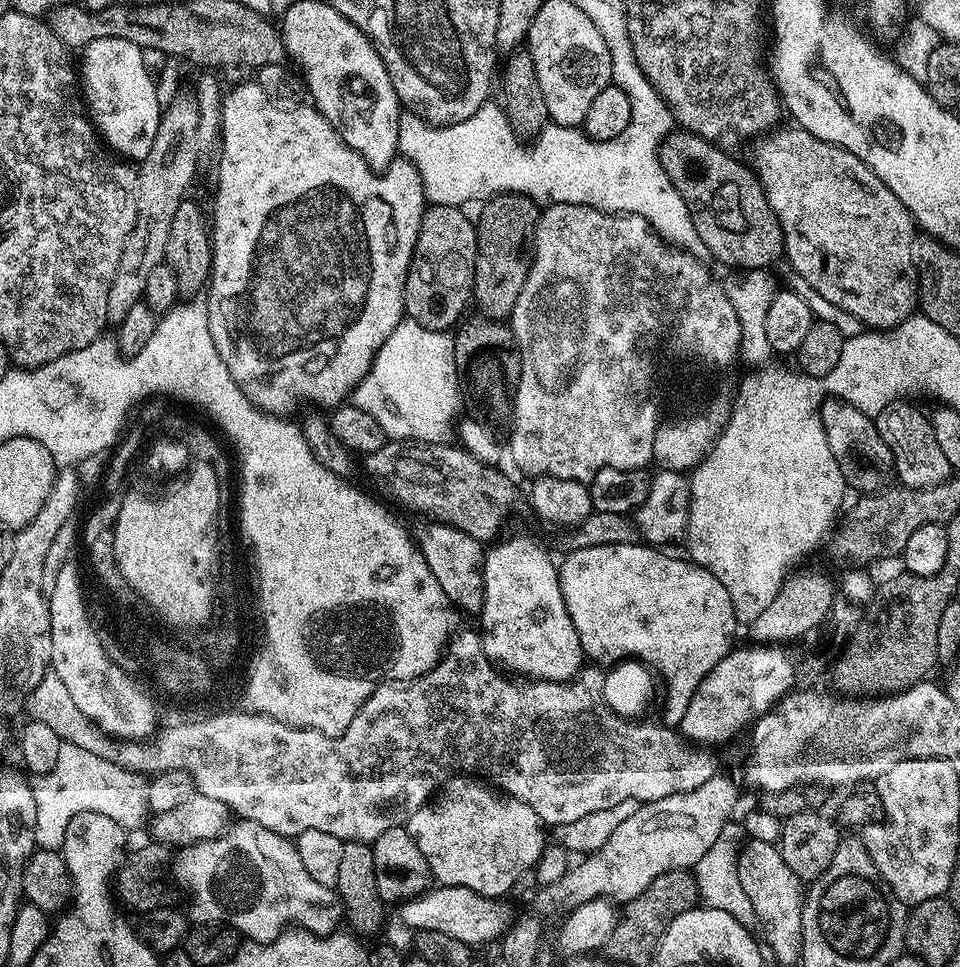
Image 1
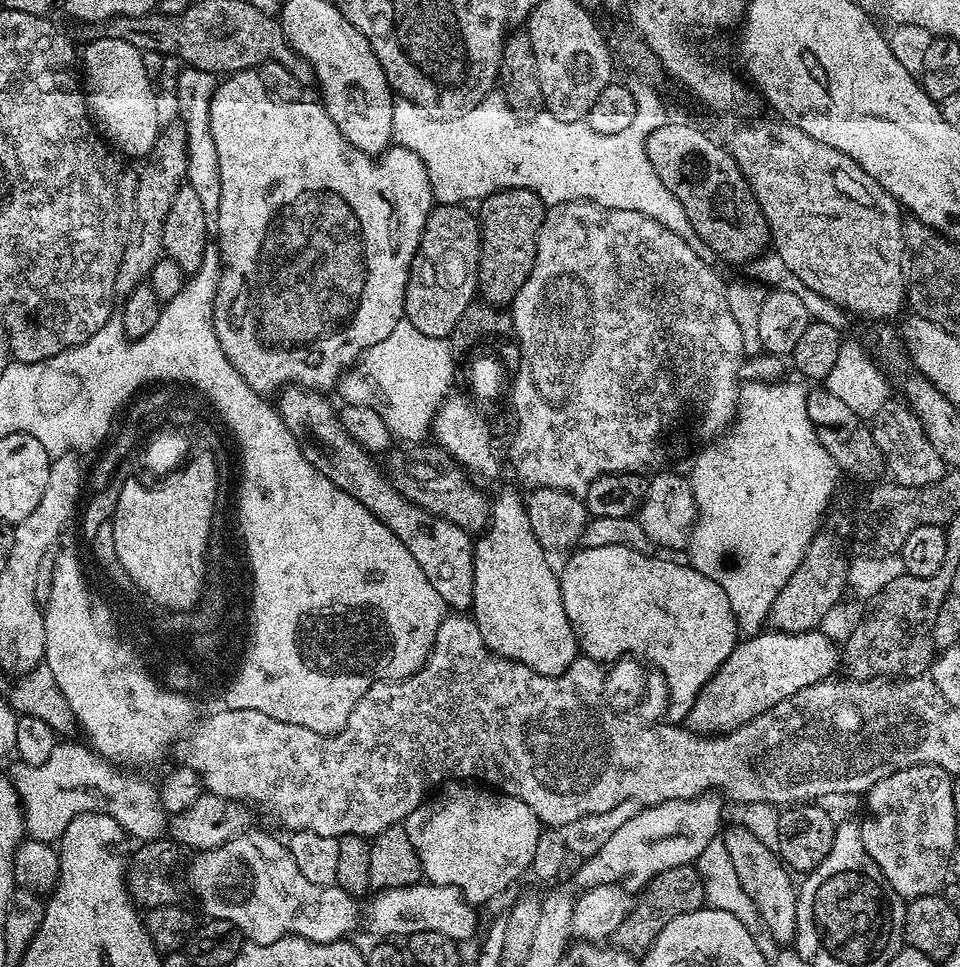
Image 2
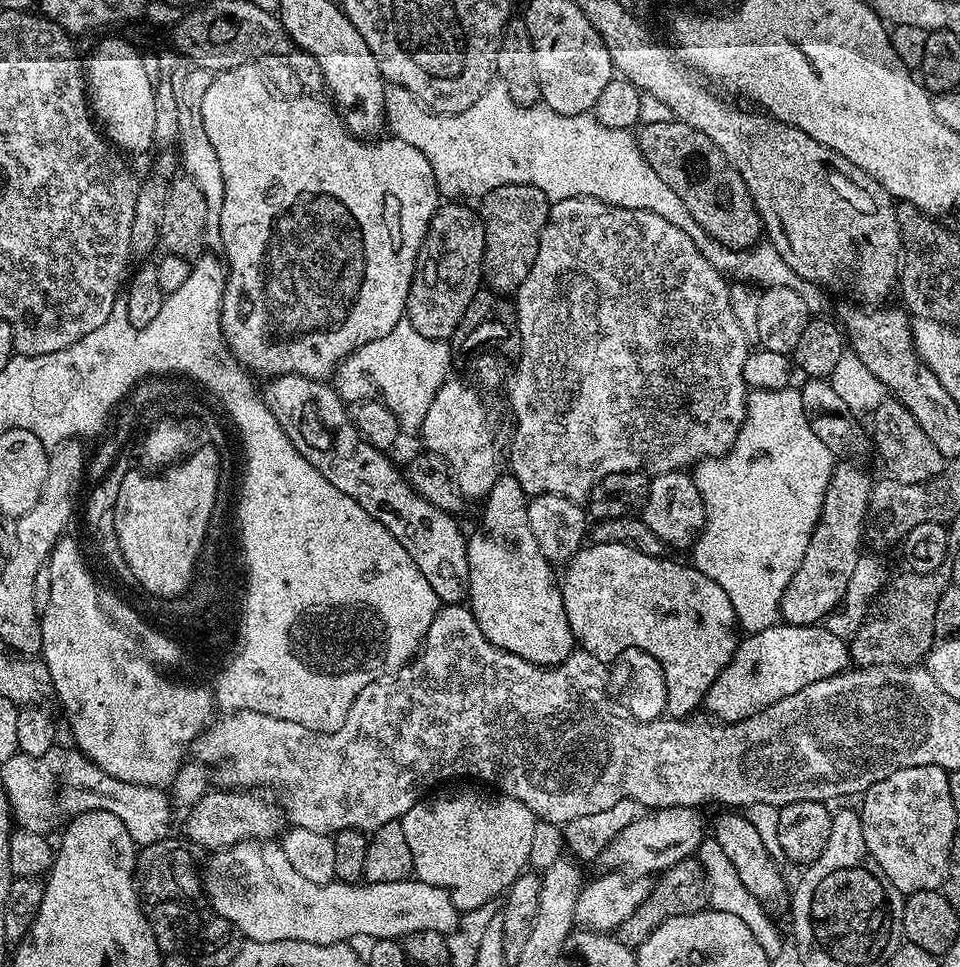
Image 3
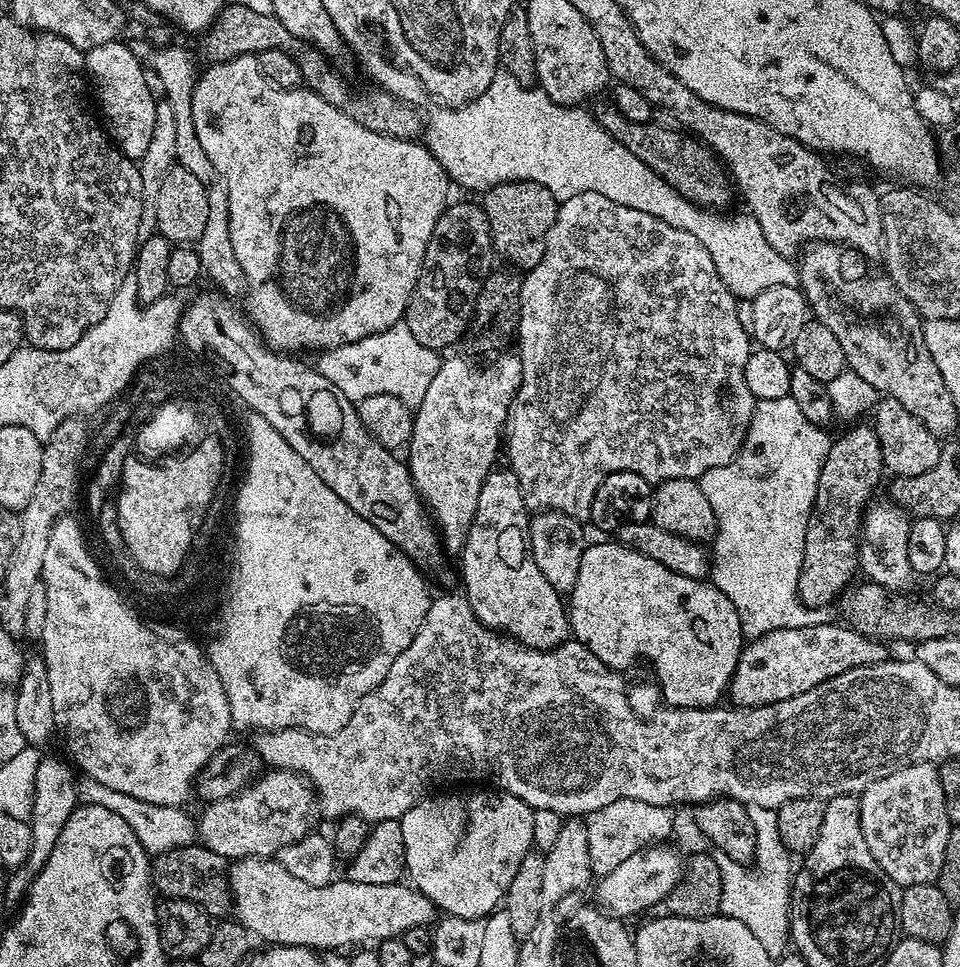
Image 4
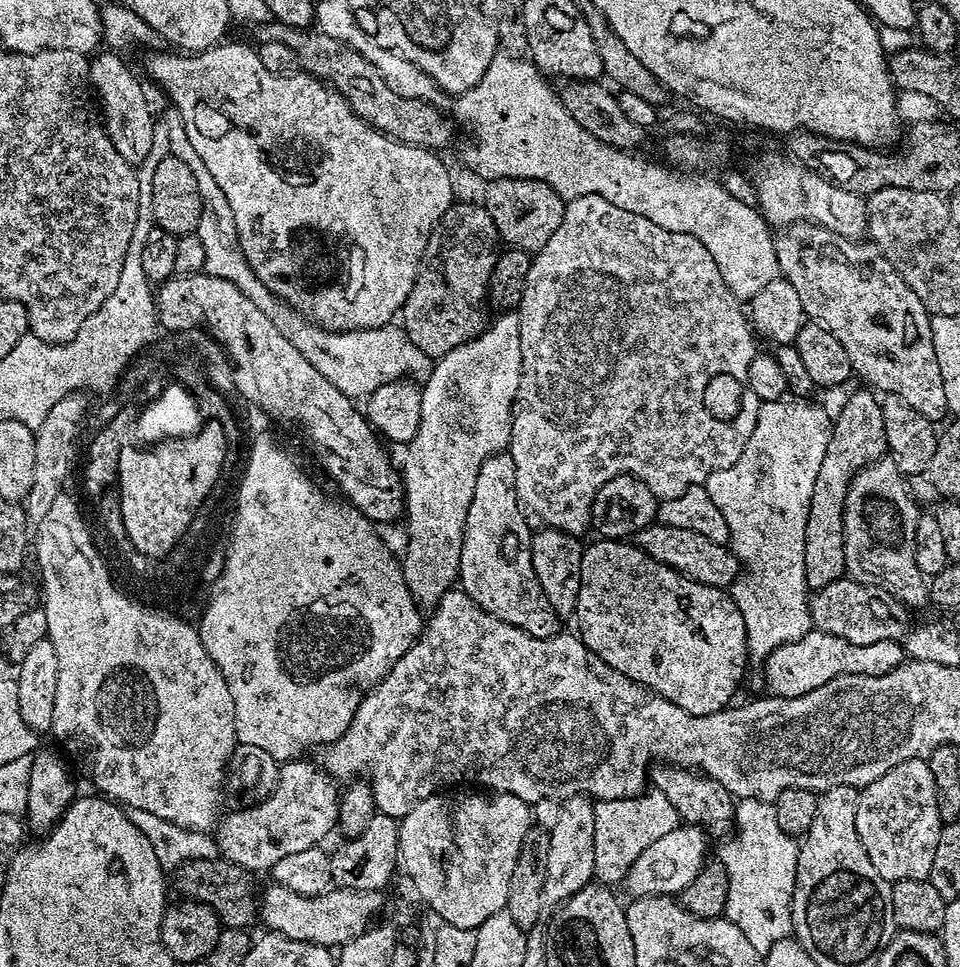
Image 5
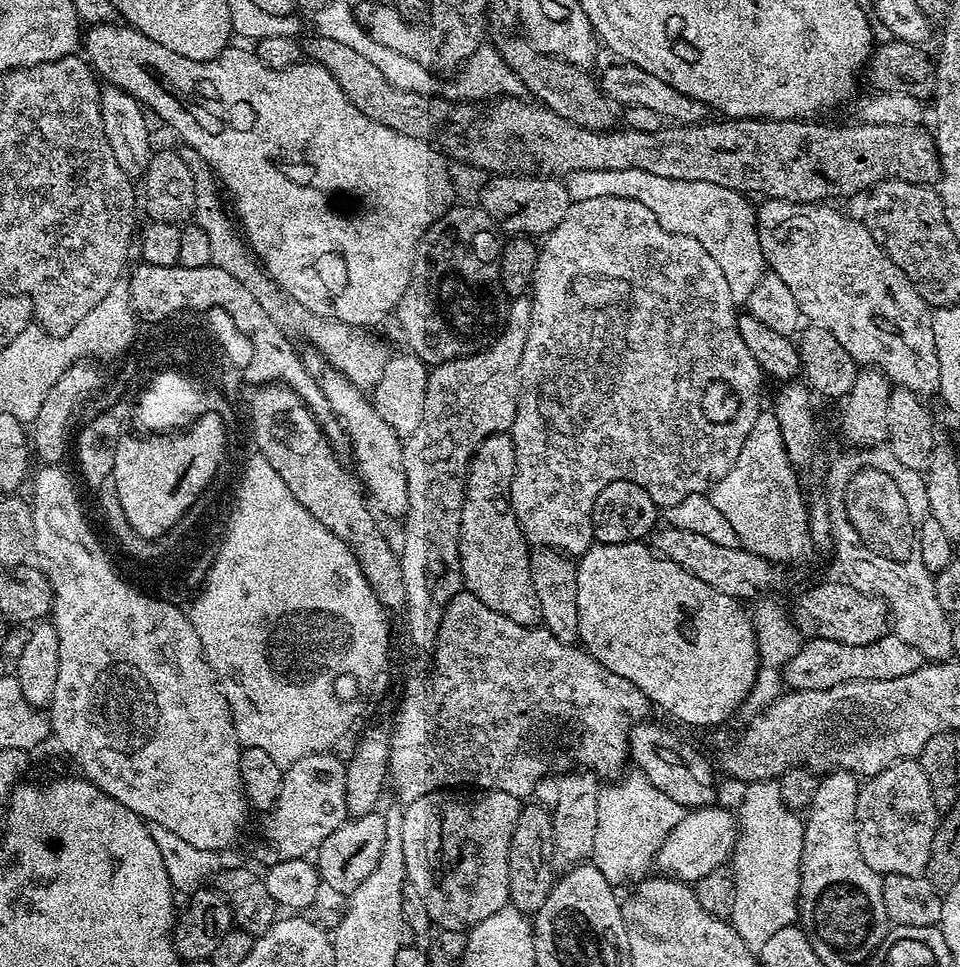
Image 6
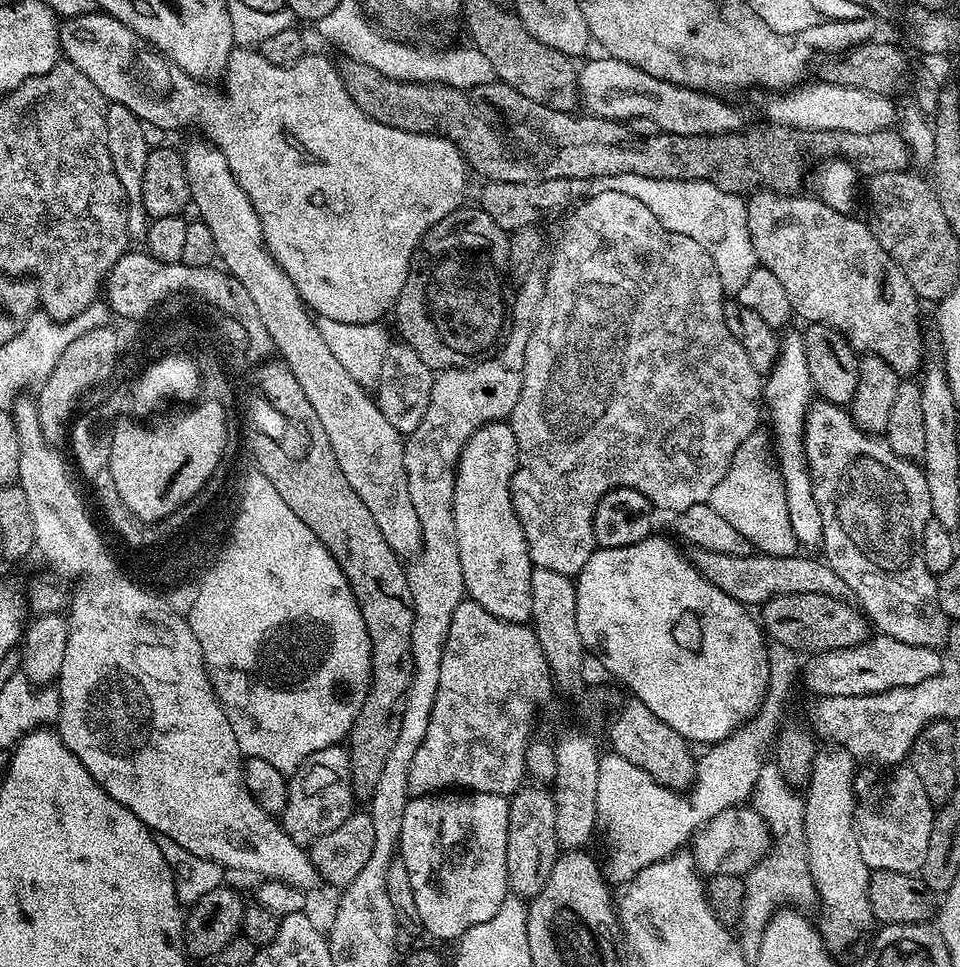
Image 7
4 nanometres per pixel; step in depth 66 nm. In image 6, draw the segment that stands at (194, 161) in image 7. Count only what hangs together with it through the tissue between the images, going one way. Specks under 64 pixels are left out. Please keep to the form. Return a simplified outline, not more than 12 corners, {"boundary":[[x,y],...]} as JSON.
{"boundary":[[341,372],[315,373],[381,517],[403,517],[401,437]]}

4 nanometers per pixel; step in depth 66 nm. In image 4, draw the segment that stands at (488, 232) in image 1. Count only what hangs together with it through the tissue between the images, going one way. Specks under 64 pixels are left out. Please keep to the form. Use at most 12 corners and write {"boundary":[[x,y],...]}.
{"boundary":[[538,182],[483,193],[493,253],[538,266],[558,201]]}

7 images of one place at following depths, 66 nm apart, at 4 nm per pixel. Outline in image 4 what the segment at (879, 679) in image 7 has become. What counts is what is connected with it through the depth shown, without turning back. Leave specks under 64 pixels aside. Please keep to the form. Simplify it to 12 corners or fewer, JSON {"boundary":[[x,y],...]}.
{"boundary":[[813,622],[739,649],[727,699],[757,708],[889,659]]}

